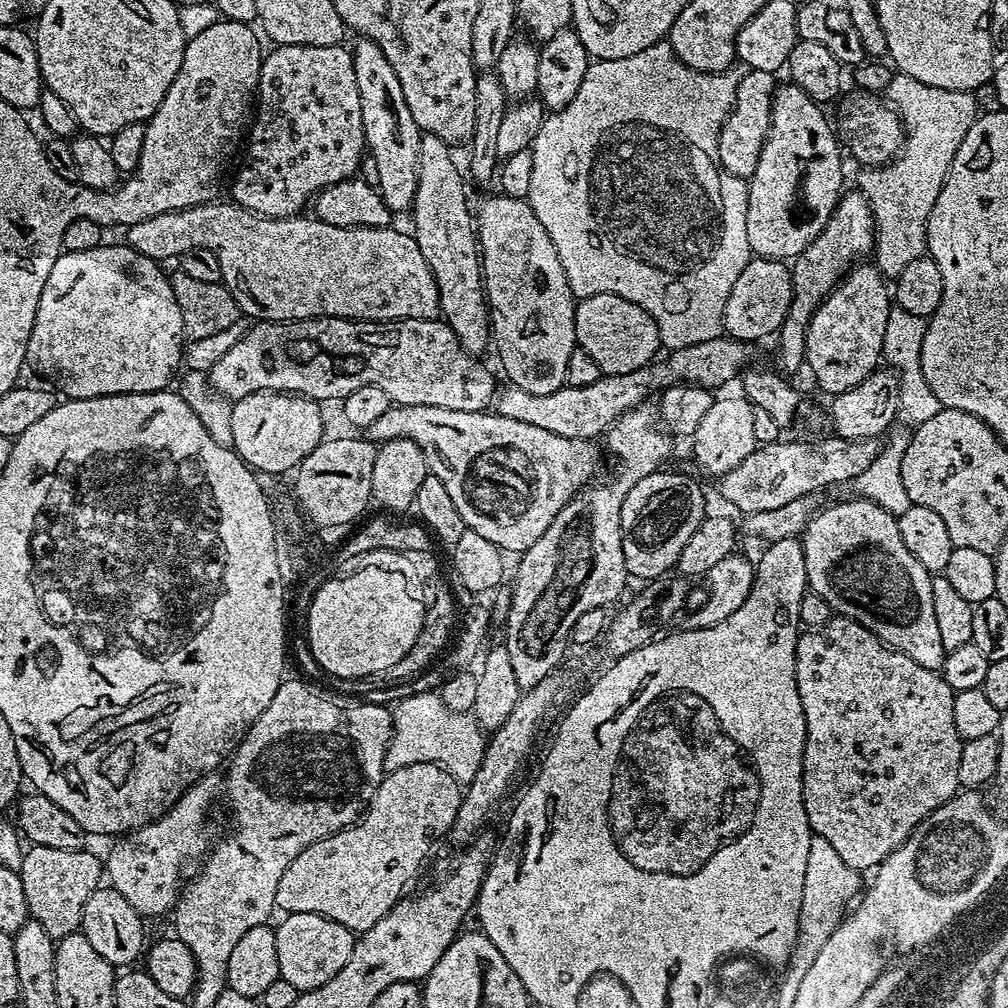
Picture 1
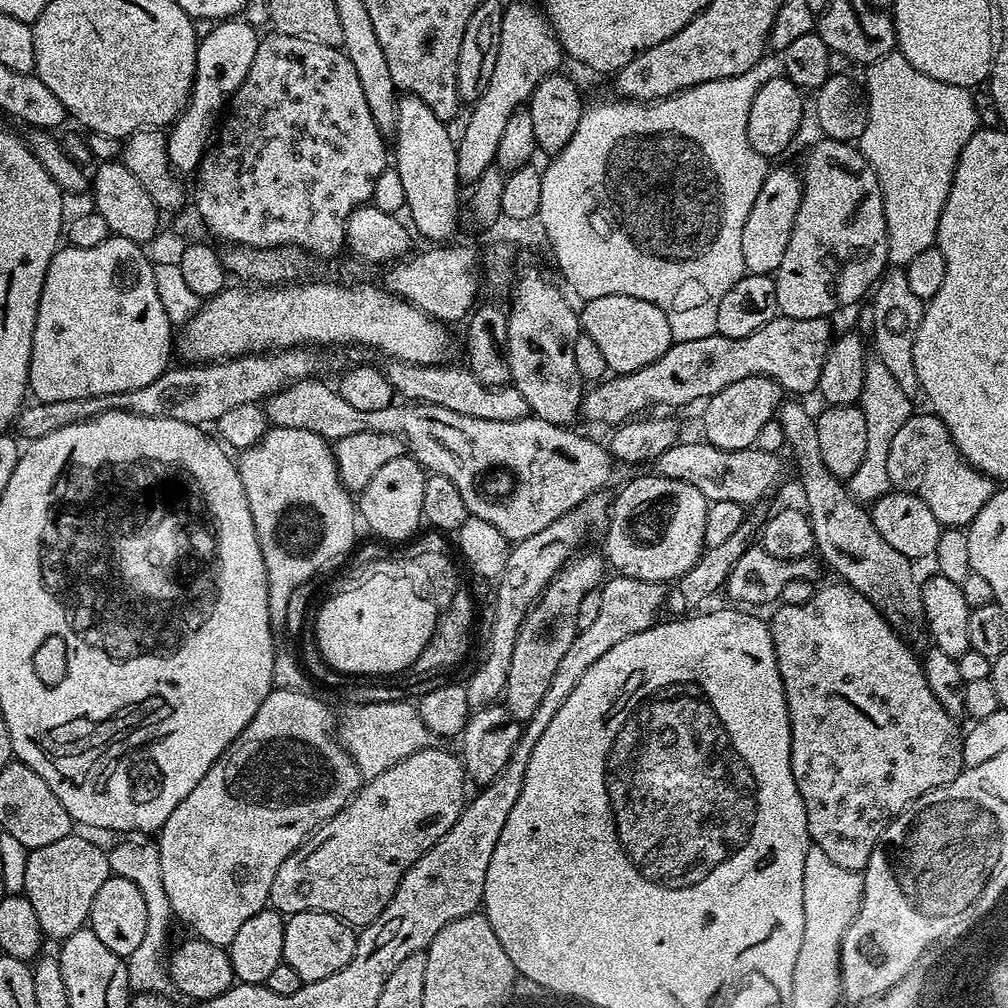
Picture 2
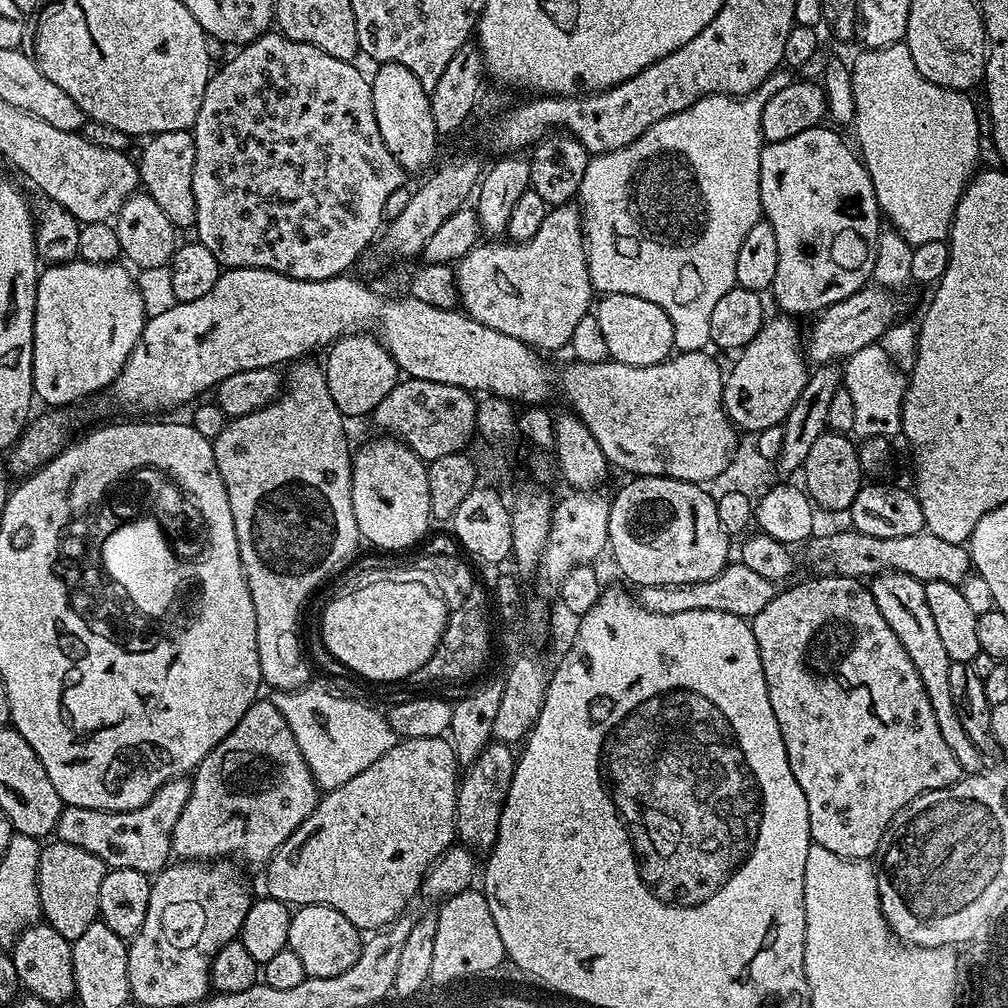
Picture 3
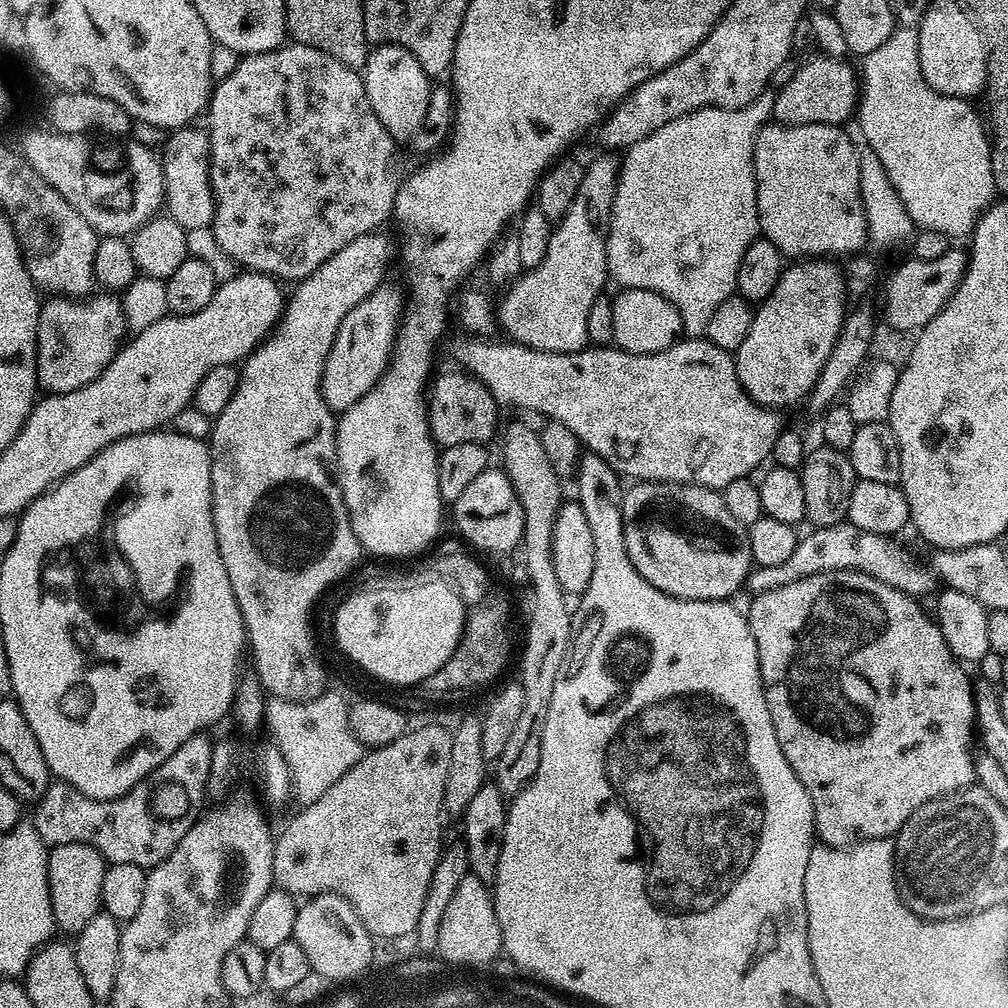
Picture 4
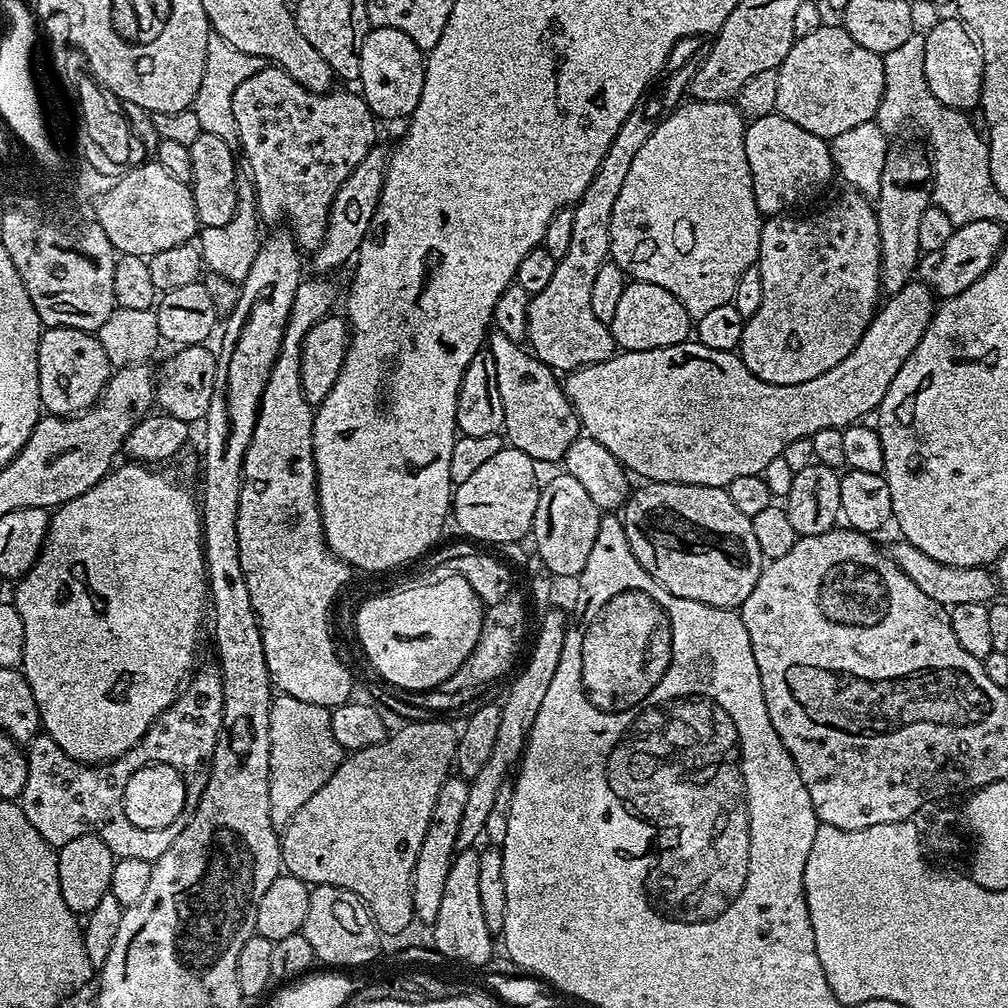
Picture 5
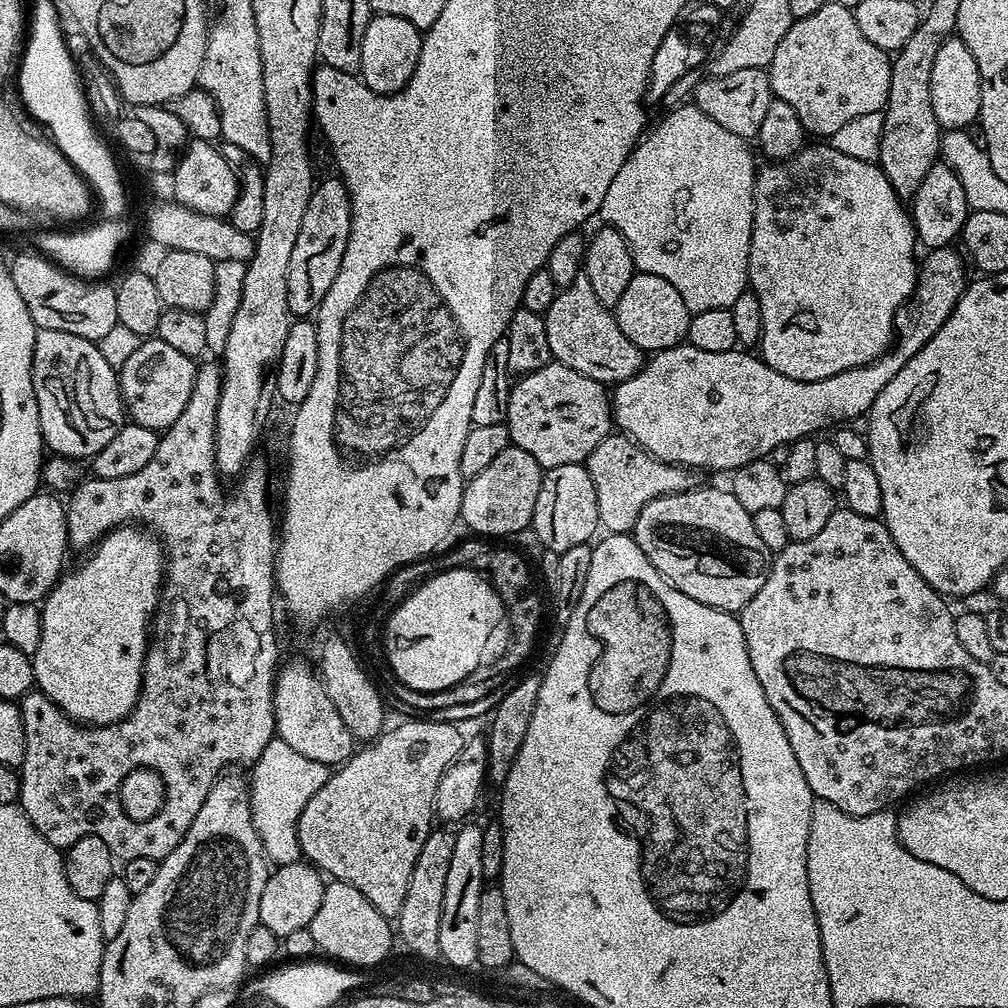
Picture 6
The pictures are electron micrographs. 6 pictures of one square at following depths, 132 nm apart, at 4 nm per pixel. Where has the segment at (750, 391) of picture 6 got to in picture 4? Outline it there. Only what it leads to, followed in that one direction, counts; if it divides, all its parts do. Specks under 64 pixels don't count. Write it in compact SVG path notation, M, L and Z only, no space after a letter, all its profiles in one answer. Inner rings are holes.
M468 338L465 339L465 344L460 348L460 364L459 367L463 371L467 372L469 376L477 376L478 379L482 381L484 385L490 390L490 394L496 400L497 405L504 406L504 404L509 404L512 408L525 408L528 412L537 412L538 415L544 416L548 420L553 420L554 422L562 422L562 426L566 426L566 430L570 430L579 438L581 445L587 451L593 452L595 456L600 456L602 459L611 466L615 472L619 472L621 477L628 478L628 476L633 476L631 479L636 482L655 482L658 484L697 484L703 488L715 488L717 490L722 490L730 482L734 482L738 478L743 476L751 477L753 475L752 471L759 466L763 460L767 461L772 454L772 447L774 442L778 438L778 434L782 430L782 424L780 424L781 413L779 411L773 410L771 408L765 408L762 404L756 404L750 397L746 394L746 390L738 382L738 374L736 373L736 361L734 359L733 353L722 350L718 346L711 344L706 338L681 338L676 341L676 343L671 344L666 350L661 352L655 352L654 354L638 354L634 355L633 352L623 352L621 348L615 346L589 346L583 348L580 352L543 352L542 350L534 350L533 348L528 348L525 344L518 344L515 342L509 342L507 339L496 340L497 338Z

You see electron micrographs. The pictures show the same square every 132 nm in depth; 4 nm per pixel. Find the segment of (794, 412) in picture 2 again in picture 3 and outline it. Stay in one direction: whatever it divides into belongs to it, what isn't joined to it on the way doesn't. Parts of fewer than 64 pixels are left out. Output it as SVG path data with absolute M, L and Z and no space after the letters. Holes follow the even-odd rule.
M894 571L882 572L871 577L870 580L870 591L874 602L878 606L882 618L886 618L886 626L890 626L890 630L894 630L894 634L898 634L898 642L902 642L906 654L910 654L910 662L914 662L914 670L918 670L918 678L922 678L926 698L930 698L930 710L934 710L934 718L938 718L938 730L941 732L943 740L946 741L946 746L950 746L950 754L954 754L954 758L958 758L961 773L982 772L986 768L986 763L984 764L986 756L981 752L980 747L974 742L970 742L970 737L966 735L966 729L958 718L958 709L954 707L954 697L950 695L950 666L954 661L950 658L950 654L946 654L945 646L940 641L938 629L934 626L934 617L930 615L930 605L926 602L924 586L924 581L910 578L910 574Z

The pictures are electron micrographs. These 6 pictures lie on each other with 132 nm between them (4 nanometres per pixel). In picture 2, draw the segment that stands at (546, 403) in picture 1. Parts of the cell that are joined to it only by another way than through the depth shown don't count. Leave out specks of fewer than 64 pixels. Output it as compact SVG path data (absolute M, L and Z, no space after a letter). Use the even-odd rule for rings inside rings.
M776 315L754 334L742 338L726 338L722 335L698 338L694 342L675 341L650 366L642 370L621 372L593 383L585 391L582 405L583 419L596 424L619 426L647 413L655 404L692 404L696 399L707 398L726 390L730 382L742 382L742 378L765 376L780 385L785 393L804 398L807 392L815 393L820 387L822 362L834 339L833 321L828 318L790 318Z

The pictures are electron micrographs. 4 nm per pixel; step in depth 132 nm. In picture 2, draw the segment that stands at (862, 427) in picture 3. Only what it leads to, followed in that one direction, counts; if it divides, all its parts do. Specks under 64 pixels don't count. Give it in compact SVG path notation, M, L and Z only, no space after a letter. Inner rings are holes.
M872 358L865 363L858 406L866 418L866 458L862 458L862 466L858 466L858 470L854 470L854 474L846 481L846 487L855 500L874 502L890 491L886 457L890 455L890 442L894 442L894 434L898 434L898 429L914 415L912 404L913 397L902 391L902 386L898 386L898 381L891 376L890 370L886 370L886 365L881 360Z

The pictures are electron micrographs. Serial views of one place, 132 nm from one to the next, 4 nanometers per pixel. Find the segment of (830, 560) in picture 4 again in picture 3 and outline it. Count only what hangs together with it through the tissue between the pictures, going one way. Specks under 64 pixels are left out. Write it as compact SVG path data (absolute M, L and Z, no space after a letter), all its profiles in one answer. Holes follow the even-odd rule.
M730 562L717 576L706 578L704 582L640 588L638 599L644 607L658 614L686 614L686 610L718 610L751 618L758 614L758 610L766 610L766 605L775 598L777 591L777 581L762 578L762 574L750 570L750 566Z

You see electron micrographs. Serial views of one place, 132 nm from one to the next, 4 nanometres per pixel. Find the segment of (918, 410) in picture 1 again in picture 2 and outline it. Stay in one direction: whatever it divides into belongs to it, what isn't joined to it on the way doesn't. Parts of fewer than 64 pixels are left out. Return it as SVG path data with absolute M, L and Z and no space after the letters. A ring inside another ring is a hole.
M888 270L876 281L872 300L872 340L876 343L875 359L881 360L890 370L891 376L902 386L907 396L916 398L922 389L918 382L918 370L914 370L914 338L918 334L918 326L924 317L925 301L918 298L910 290L910 282L906 282L903 270Z

